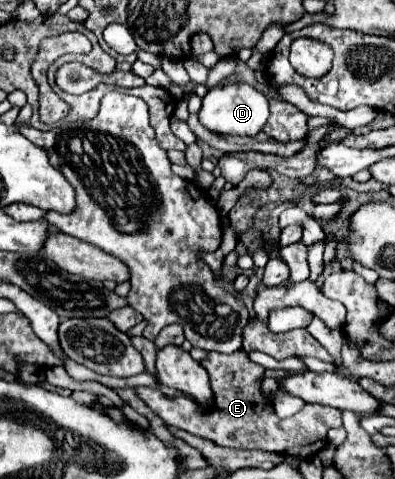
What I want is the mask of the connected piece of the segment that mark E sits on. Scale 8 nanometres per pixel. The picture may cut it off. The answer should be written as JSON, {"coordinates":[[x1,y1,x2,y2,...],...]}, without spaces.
{"coordinates":[[242,349,232,355,210,353,202,365,210,371,210,385,216,395,208,417,200,417,200,413,196,413,196,403,186,399,170,399,158,389,136,387,134,391,168,427,190,431,192,435,232,449,262,449,292,457,306,457,328,444,328,429,340,427,340,415,334,415,332,407,322,405,304,405,300,413,288,419,278,419,276,413,266,407,266,401,260,393,260,377,264,367,252,363]]}

